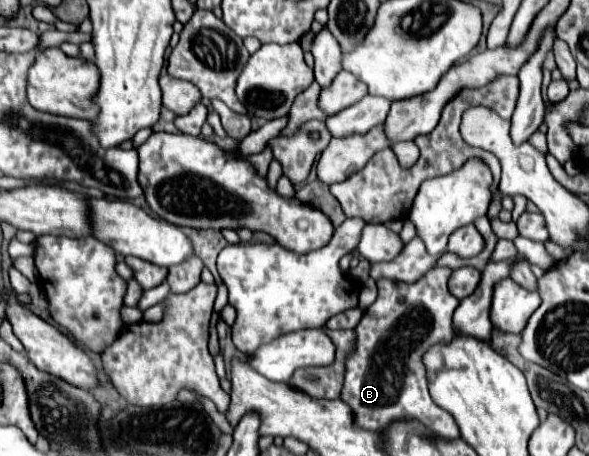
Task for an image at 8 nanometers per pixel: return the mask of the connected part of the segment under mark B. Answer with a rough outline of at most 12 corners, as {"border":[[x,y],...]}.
{"border":[[452,269],[378,279],[342,401],[358,427],[456,439],[422,355],[452,339]]}

